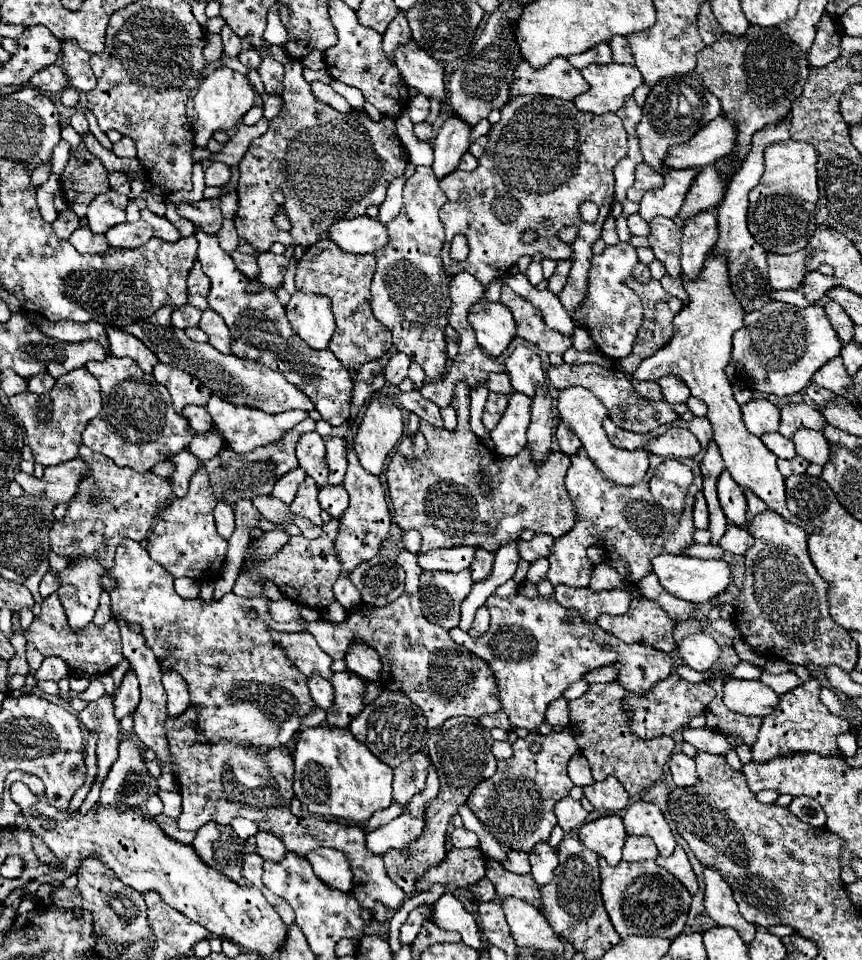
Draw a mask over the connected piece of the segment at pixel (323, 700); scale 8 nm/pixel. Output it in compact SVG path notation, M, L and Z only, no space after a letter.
M314 673L312 677L308 677L308 689L310 689L310 695L312 695L316 707L330 709L332 697L334 697L334 689L332 689L330 681L326 681L324 677Z

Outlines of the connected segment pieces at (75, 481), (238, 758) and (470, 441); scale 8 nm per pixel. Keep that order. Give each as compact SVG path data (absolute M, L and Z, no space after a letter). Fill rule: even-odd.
M76 457L72 461L48 467L44 471L42 479L36 479L32 475L18 471L14 481L28 495L48 497L58 505L58 503L68 503L78 493L80 481L86 479L86 477L88 477L88 467L84 465L84 461L80 457Z
M188 707L180 719L168 717L166 739L170 743L170 753L176 757L178 781L182 789L182 813L178 827L184 831L198 831L202 825L214 821L218 825L228 825L234 817L246 817L256 823L260 831L276 835L284 847L302 859L308 859L310 851L320 847L330 847L342 851L354 875L352 895L354 899L374 913L374 905L382 903L386 909L396 911L406 895L400 887L392 885L390 877L384 873L382 857L374 855L364 845L364 831L358 825L342 825L336 821L306 823L290 813L290 801L294 799L292 775L294 759L288 749L244 749L242 745L232 745L230 741L218 741L216 745L204 745L198 741L196 731L196 709Z
M456 383L452 407L456 409L458 427L456 431L438 429L430 425L428 421L420 421L420 431L426 437L428 451L424 457L406 459L404 455L396 453L390 459L390 465L386 469L390 499L394 505L394 521L402 531L416 529L422 535L422 553L440 549L440 547L482 547L486 551L496 551L502 545L508 545L512 541L520 539L520 533L524 529L532 529L534 533L546 533L554 539L562 537L572 529L576 515L572 509L572 499L568 497L564 477L570 467L570 457L564 453L548 453L544 459L544 465L532 465L528 449L518 453L516 457L496 457L494 451L490 451L470 429L470 397L468 397L468 385ZM480 471L486 471L492 481L492 495L484 495L480 491Z

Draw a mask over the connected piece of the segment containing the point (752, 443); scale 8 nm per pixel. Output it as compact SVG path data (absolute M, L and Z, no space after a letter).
M710 253L704 261L702 273L696 279L682 275L682 281L684 281L684 289L688 293L690 303L674 317L672 339L652 357L644 359L642 365L634 371L634 377L638 381L646 381L646 379L658 381L664 375L678 377L690 389L692 397L706 403L708 407L706 417L712 423L714 441L718 443L718 449L724 459L724 467L730 471L732 479L738 485L748 487L752 493L756 493L772 511L782 515L786 521L812 533L812 527L804 525L804 521L800 521L786 509L784 477L780 475L778 465L776 465L778 457L760 441L760 437L748 433L742 421L742 411L732 397L730 381L726 379L726 373L724 373L726 365L730 363L732 335L736 329L742 327L742 317L746 315L746 311L738 305L730 289L726 259L722 255Z

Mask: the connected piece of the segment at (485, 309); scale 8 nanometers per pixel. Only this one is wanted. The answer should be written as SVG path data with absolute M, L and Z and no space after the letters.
M478 301L468 313L468 321L476 331L478 345L492 357L500 357L516 337L512 313L500 303Z

